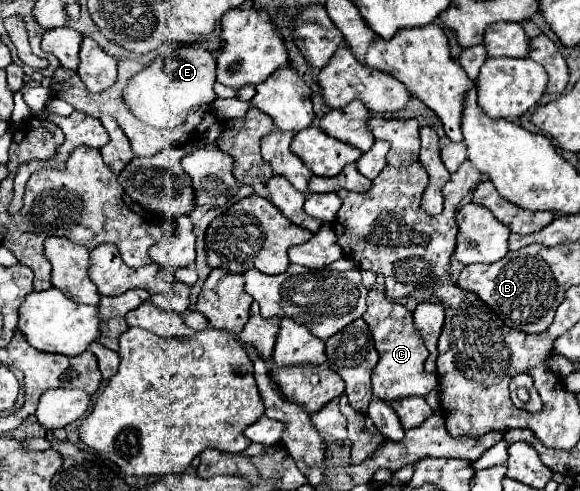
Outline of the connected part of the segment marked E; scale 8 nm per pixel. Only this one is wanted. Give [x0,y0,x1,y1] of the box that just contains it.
[124,46,216,130]

